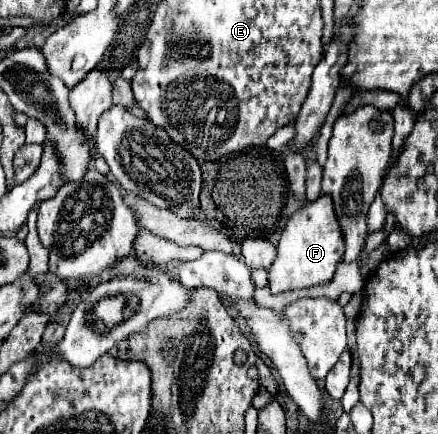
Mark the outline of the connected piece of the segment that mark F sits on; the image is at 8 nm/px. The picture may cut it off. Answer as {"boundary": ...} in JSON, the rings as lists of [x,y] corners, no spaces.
{"boundary":[[[321,195],[317,201],[297,209],[285,223],[277,245],[277,257],[267,271],[269,291],[277,295],[331,281],[337,265],[343,259],[343,251],[345,251],[345,241],[337,225],[333,201],[329,195]]]}

